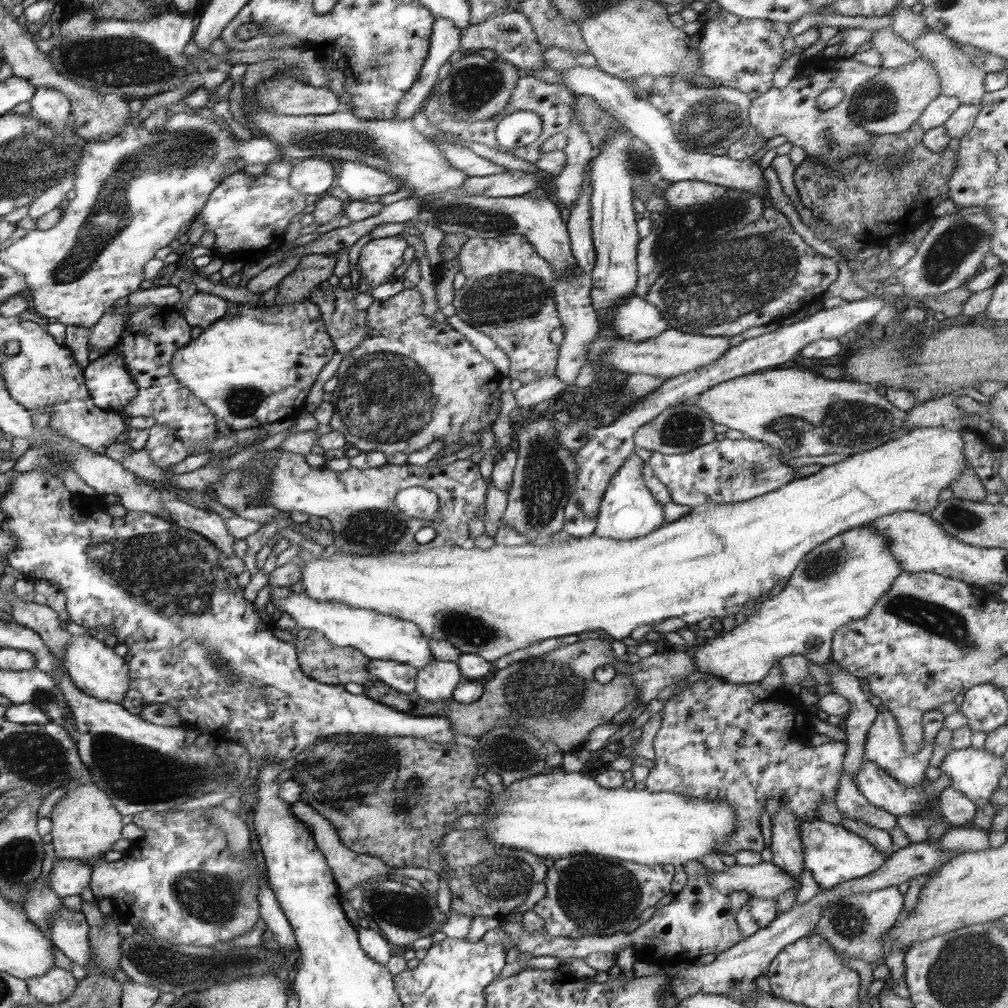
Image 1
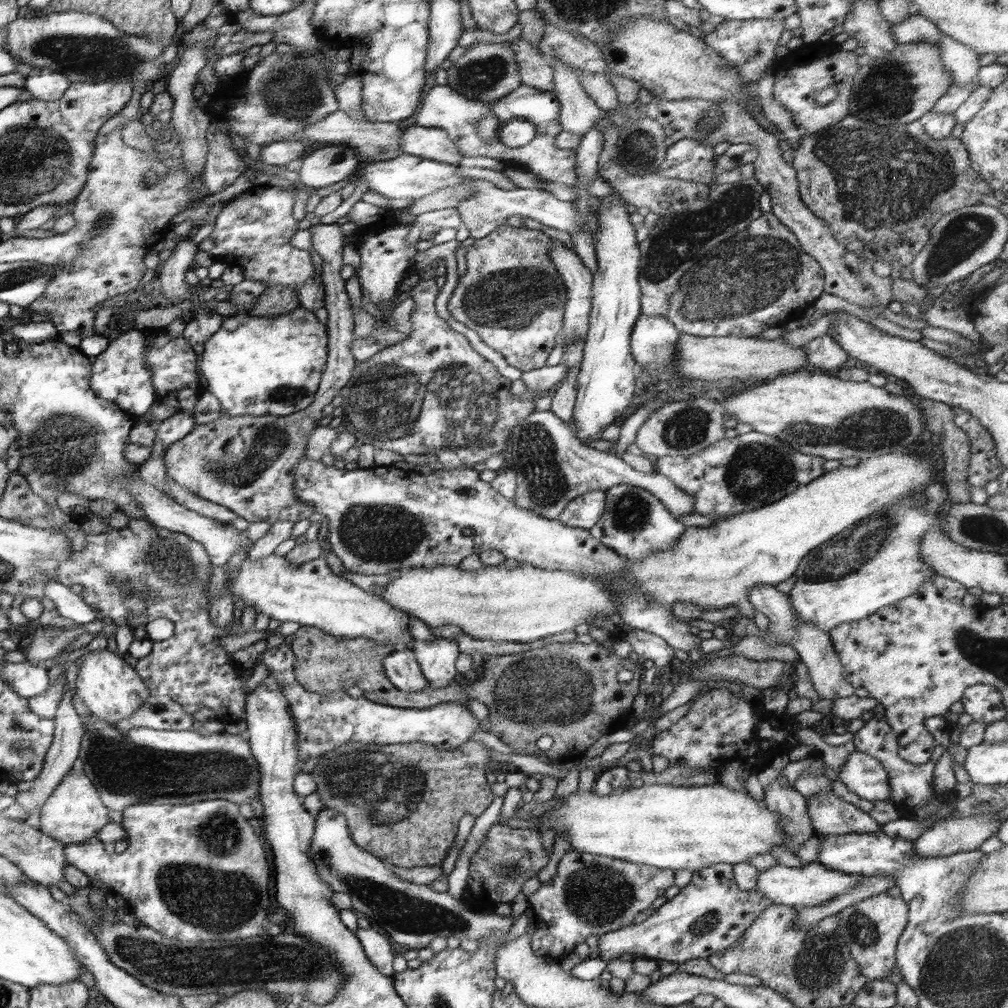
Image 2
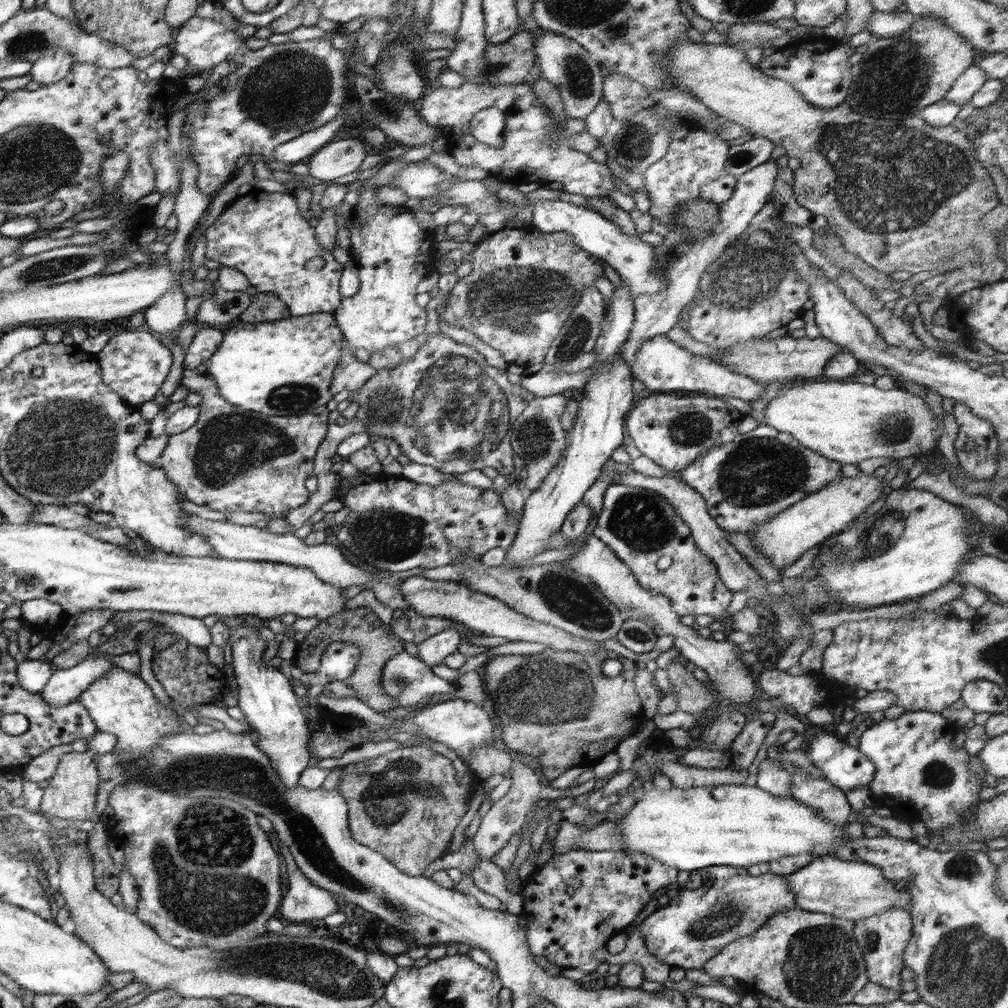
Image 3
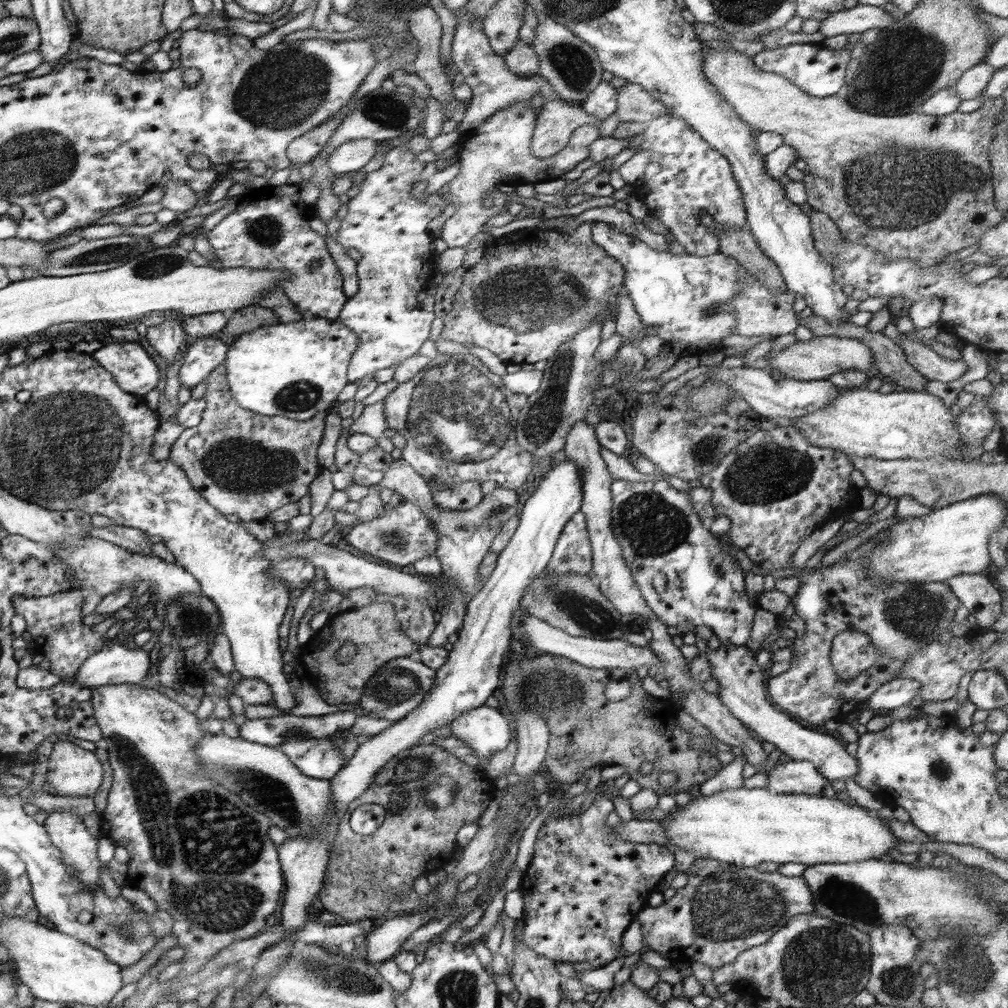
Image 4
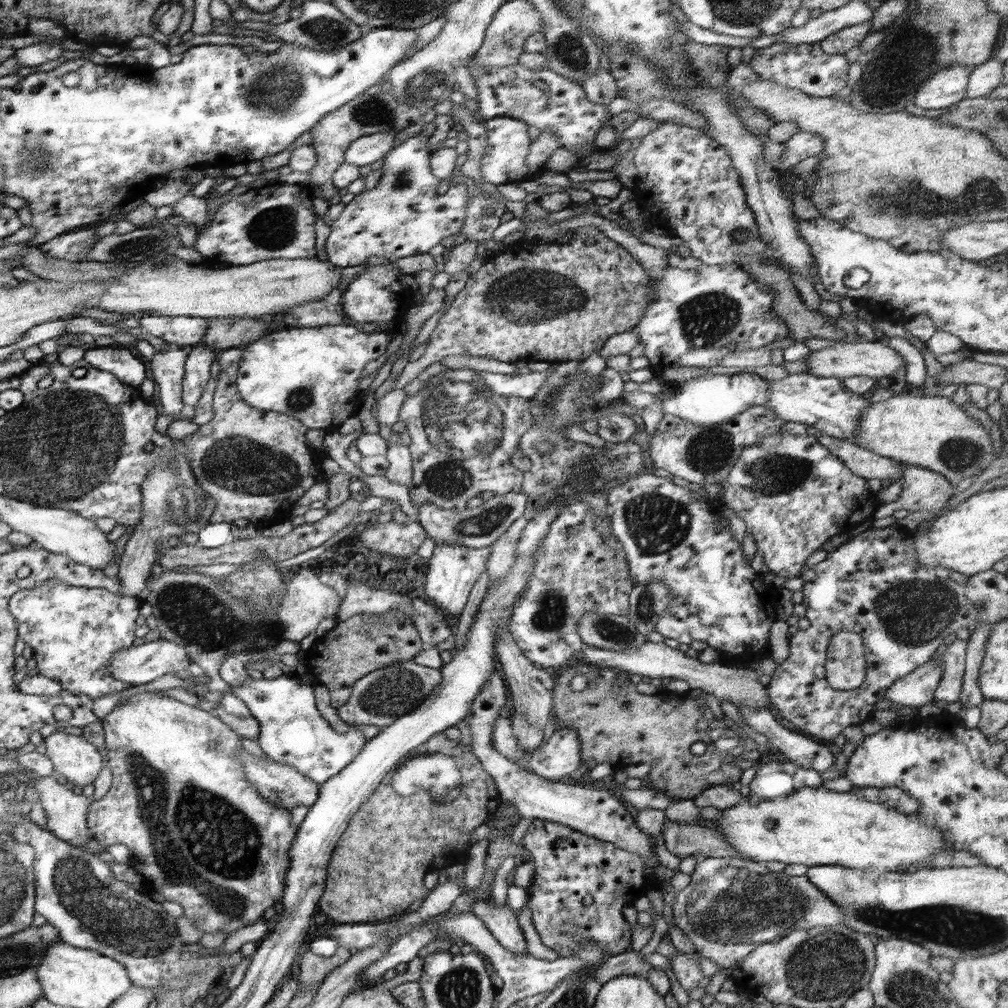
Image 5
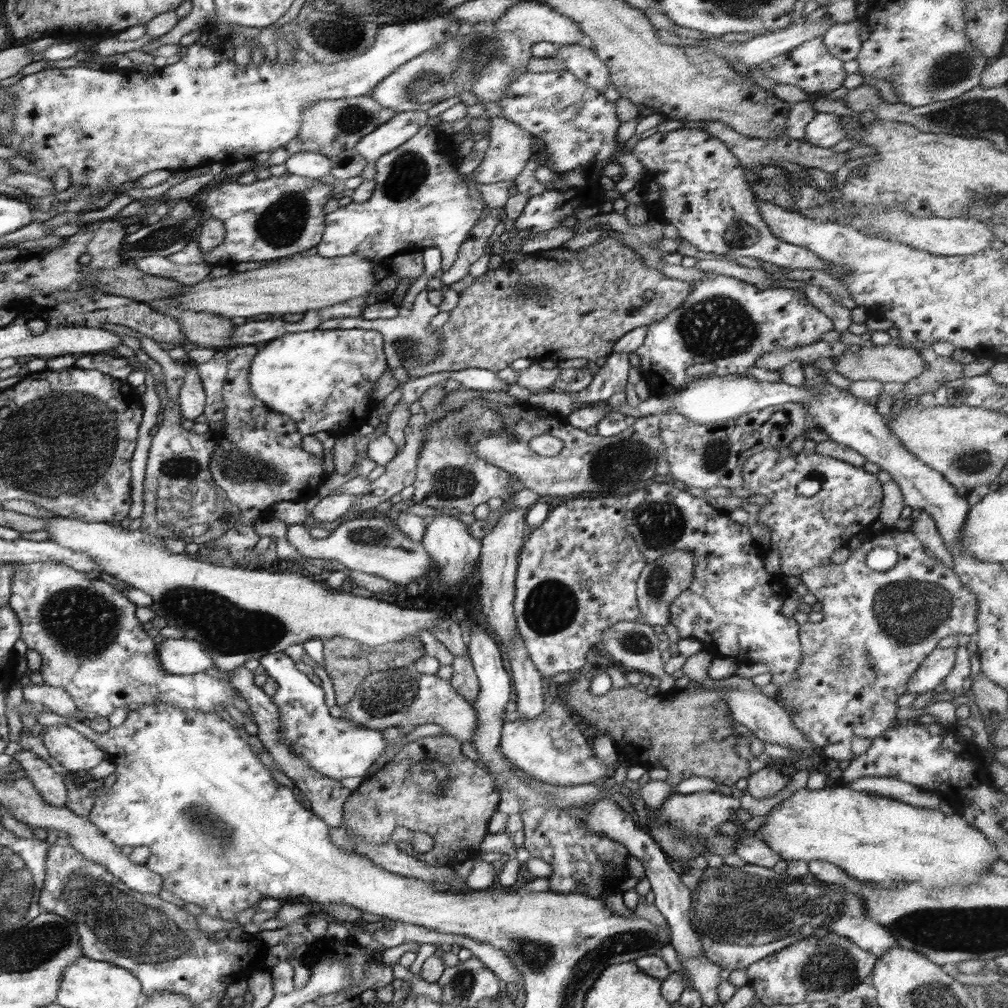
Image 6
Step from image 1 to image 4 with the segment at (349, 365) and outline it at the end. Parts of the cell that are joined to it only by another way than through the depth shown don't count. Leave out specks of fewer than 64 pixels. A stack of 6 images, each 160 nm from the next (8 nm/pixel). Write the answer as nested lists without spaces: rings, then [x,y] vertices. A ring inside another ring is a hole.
[[[438,353],[433,360],[427,365],[426,369],[418,372],[416,377],[408,380],[406,383],[398,383],[396,387],[384,400],[384,410],[386,415],[386,422],[389,428],[394,428],[399,434],[406,438],[406,446],[401,451],[401,457],[412,465],[412,468],[424,478],[433,478],[445,486],[453,486],[459,482],[466,482],[468,480],[477,480],[484,482],[485,480],[494,480],[500,488],[507,488],[508,490],[516,491],[522,484],[528,480],[528,476],[533,473],[532,453],[525,451],[515,440],[515,425],[521,408],[527,403],[528,397],[525,394],[516,394],[508,390],[502,384],[502,377],[498,374],[493,374],[482,360],[474,355],[450,355]]]

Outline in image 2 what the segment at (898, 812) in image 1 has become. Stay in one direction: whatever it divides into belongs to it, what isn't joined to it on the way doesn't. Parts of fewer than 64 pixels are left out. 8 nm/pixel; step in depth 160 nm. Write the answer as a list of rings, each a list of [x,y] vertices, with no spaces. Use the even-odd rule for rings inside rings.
[[[852,749],[845,756],[845,761],[837,772],[837,780],[843,782],[850,792],[854,792],[860,798],[870,801],[888,799],[891,802],[891,788],[886,769],[879,760],[861,750]]]

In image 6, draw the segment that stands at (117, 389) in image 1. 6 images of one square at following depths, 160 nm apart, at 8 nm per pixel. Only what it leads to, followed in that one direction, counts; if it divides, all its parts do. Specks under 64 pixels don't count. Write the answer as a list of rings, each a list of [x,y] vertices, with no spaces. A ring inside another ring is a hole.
[[[88,353],[75,356],[73,366],[84,370],[98,370],[122,381],[128,380],[130,372],[134,372],[126,357],[118,356],[116,353]]]

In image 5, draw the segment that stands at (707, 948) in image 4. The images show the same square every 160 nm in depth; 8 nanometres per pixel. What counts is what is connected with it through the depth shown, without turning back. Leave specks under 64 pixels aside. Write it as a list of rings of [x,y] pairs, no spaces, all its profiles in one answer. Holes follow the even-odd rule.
[[[706,858],[698,862],[691,881],[675,896],[673,922],[696,946],[695,952],[721,968],[731,968],[761,944],[816,926],[843,924],[838,905],[806,875],[786,875],[782,864],[739,858]]]

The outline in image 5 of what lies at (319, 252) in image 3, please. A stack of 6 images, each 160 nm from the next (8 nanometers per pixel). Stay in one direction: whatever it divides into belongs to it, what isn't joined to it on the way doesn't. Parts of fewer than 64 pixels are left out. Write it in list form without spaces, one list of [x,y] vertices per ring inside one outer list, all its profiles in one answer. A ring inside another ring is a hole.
[[[272,182],[257,189],[253,188],[238,196],[219,200],[218,208],[210,226],[199,230],[198,240],[193,248],[210,264],[224,262],[230,266],[249,265],[268,259],[305,259],[317,256],[315,222],[317,215],[313,211],[313,196],[303,185]]]

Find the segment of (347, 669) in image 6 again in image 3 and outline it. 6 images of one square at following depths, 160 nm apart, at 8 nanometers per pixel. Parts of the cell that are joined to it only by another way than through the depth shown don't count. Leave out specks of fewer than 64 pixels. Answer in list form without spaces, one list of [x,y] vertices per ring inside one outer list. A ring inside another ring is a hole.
[[[367,607],[350,609],[344,612],[341,617],[330,616],[324,621],[320,621],[318,626],[311,632],[308,632],[306,638],[298,644],[296,652],[296,666],[304,672],[314,672],[322,666],[323,654],[328,644],[332,642],[348,642],[360,650],[360,659],[357,662],[354,672],[345,679],[337,679],[328,683],[323,687],[323,694],[332,698],[348,698],[354,696],[358,700],[362,700],[374,711],[381,713],[400,705],[390,698],[381,687],[381,674],[387,660],[392,656],[405,652],[402,640],[395,636],[390,636],[386,632],[386,627],[379,620],[377,615]]]

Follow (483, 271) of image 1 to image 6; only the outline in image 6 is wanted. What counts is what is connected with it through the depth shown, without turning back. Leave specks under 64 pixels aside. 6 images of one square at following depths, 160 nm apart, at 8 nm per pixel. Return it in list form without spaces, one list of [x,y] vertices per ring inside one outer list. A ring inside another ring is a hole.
[[[615,236],[605,237],[602,242],[584,249],[586,251],[583,252],[559,248],[530,253],[522,261],[504,261],[476,277],[469,288],[459,293],[458,305],[449,312],[449,320],[441,326],[441,350],[433,360],[408,371],[409,380],[466,368],[498,373],[518,358],[532,358],[539,362],[559,362],[569,358],[596,361],[602,356],[608,357],[620,337],[639,326],[648,326],[666,318],[694,294],[691,282],[671,279],[660,269],[649,267],[634,249],[624,246]]]

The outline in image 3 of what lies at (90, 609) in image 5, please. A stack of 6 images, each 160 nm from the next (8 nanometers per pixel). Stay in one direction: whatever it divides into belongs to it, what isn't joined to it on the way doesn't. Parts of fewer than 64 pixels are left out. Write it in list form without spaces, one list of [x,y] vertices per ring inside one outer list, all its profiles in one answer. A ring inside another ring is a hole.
[[[30,600],[20,604],[22,608],[21,620],[32,625],[34,633],[54,636],[66,621],[67,614],[57,603],[43,600]]]

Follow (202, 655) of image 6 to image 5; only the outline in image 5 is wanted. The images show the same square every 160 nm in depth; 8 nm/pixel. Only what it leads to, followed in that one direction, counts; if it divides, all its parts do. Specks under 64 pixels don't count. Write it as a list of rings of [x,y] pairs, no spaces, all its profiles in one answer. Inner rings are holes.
[[[161,638],[116,651],[107,667],[115,679],[134,686],[152,682],[170,672],[187,670],[190,663],[184,646]]]

